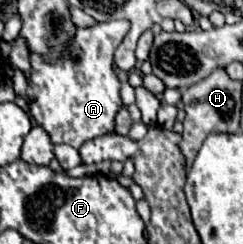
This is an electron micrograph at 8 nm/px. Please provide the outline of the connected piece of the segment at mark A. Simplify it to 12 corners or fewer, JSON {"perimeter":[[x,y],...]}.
{"perimeter":[[127,20],[77,28],[77,60],[31,54],[31,116],[53,144],[113,132]]}

